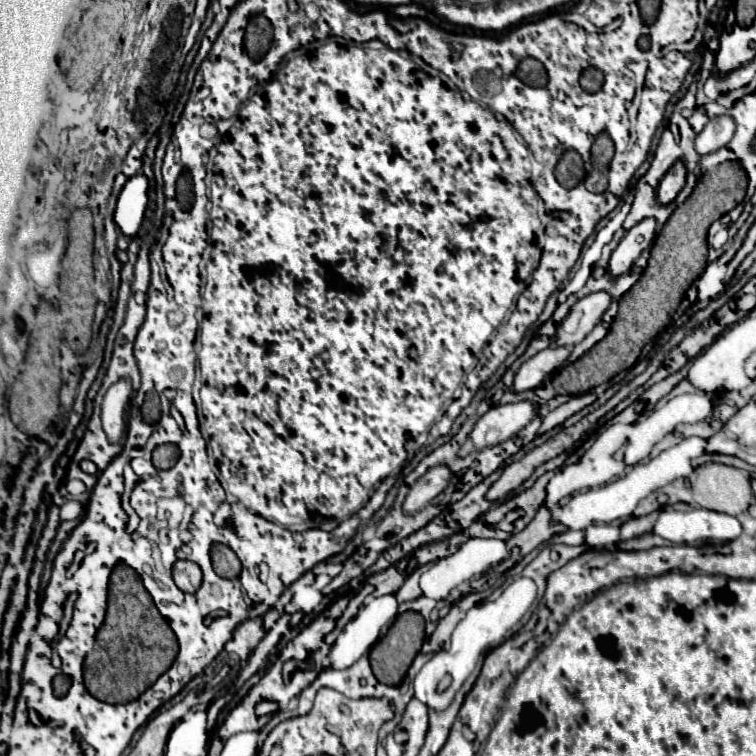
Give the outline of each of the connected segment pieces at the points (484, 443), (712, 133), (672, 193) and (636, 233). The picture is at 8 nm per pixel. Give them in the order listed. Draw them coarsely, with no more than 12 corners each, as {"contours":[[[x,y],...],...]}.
{"contours":[[[530,401],[492,407],[468,439],[494,447],[530,423]],[[714,117],[696,137],[700,157],[718,151],[734,135],[730,117]],[[676,165],[660,183],[658,203],[668,203],[686,181],[684,165]],[[656,221],[632,227],[614,249],[612,277],[626,275],[656,237]]]}

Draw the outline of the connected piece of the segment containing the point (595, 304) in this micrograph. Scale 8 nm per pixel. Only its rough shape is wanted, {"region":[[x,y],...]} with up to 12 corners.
{"region":[[582,297],[558,325],[554,347],[570,349],[602,319],[612,297]]}

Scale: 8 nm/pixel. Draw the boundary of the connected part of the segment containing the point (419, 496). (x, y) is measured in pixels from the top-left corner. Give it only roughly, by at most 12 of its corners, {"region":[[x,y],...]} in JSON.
{"region":[[432,467],[404,499],[404,513],[422,511],[450,479],[448,467]]}

